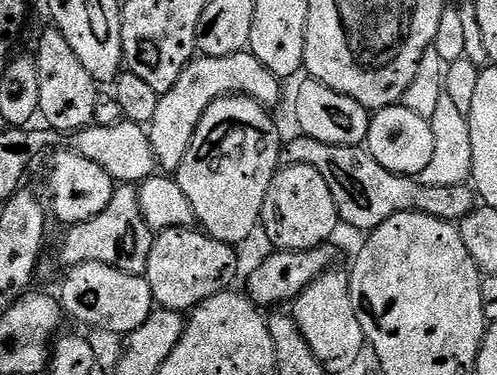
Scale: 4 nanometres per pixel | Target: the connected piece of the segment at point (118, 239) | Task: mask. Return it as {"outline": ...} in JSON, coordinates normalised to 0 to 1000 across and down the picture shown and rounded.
{"outline":[[[243,491],[221,531],[221,552],[213,552],[205,573],[189,573],[189,584],[173,584],[147,600],[131,621],[137,624],[121,653],[121,696],[129,712],[165,701],[205,701],[237,723],[276,733],[288,733],[294,723],[310,616],[286,573],[282,520],[272,491]]]}

